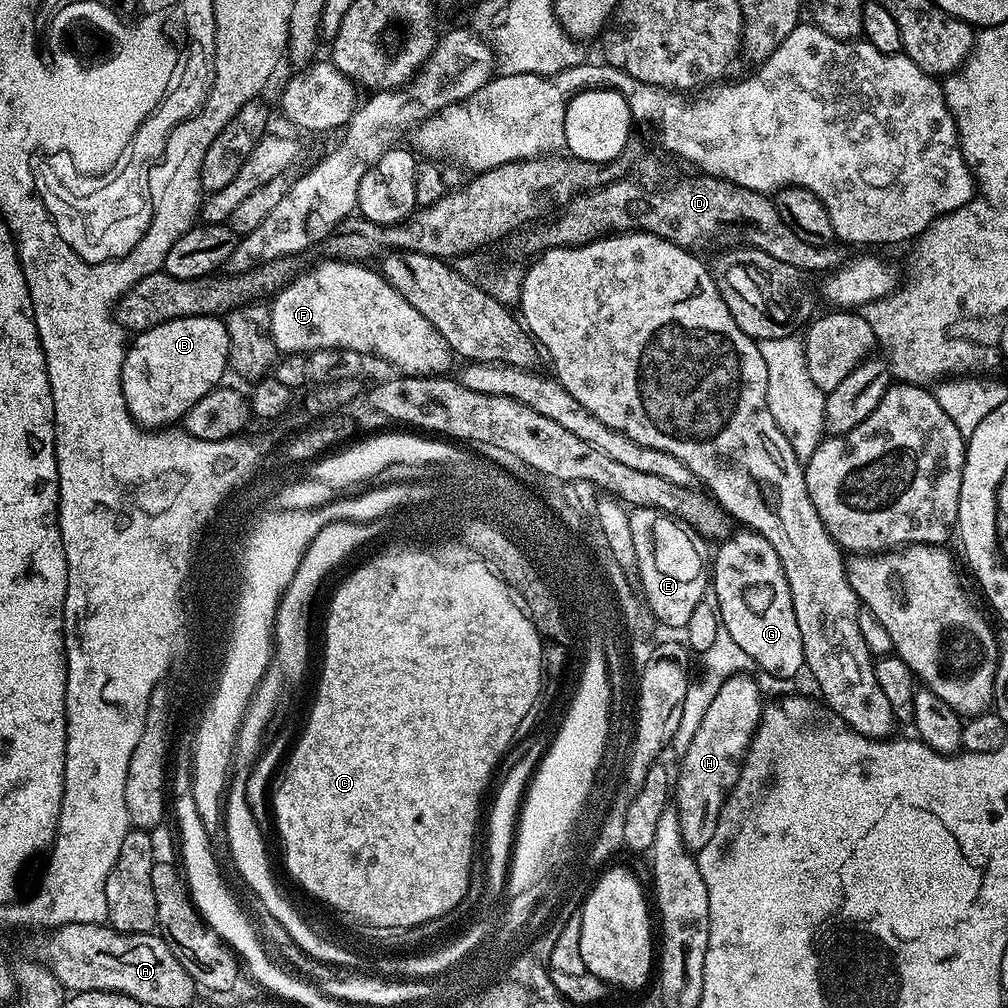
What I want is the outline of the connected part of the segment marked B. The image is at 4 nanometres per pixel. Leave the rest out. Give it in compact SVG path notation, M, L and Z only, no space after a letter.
M187 316L170 322L162 322L150 330L139 333L136 340L127 345L122 366L122 390L126 406L133 420L145 430L164 430L184 416L196 402L221 383L224 371L229 371L228 325L215 316Z

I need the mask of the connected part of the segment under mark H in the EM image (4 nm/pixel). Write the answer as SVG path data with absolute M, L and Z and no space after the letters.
M741 674L731 676L722 684L707 707L690 746L684 756L679 757L680 769L674 772L674 811L680 823L682 842L693 854L705 851L711 845L708 843L717 839L716 827L724 801L729 799L730 790L740 780L748 745L752 743L752 735L760 724L762 699L760 688L752 678Z

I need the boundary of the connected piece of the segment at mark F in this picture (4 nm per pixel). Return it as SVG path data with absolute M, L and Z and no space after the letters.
M329 260L312 268L309 272L295 275L291 282L285 284L282 291L276 293L271 301L272 337L276 339L277 353L317 352L323 348L345 348L377 356L396 367L397 373L406 376L442 376L451 373L454 353L452 347L438 334L438 330L390 282L384 279L372 266L347 260Z

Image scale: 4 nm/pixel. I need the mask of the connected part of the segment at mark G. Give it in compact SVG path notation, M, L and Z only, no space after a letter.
M736 530L727 540L719 545L716 561L710 564L710 588L716 591L716 608L720 611L720 620L724 623L723 631L746 654L750 654L753 665L757 669L769 672L772 676L796 676L805 667L802 650L802 634L798 630L798 618L794 618L794 602L790 594L790 586L786 582L786 574L782 570L782 562L778 562L778 554L774 554L774 546L766 542L759 534L751 530Z

